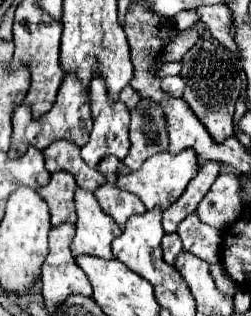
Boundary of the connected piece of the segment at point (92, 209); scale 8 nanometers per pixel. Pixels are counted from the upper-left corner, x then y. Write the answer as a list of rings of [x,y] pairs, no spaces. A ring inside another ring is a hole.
[[[82,187],[76,189],[74,195],[76,203],[76,235],[72,241],[72,255],[96,255],[102,259],[110,259],[110,243],[122,235],[118,223],[100,209],[92,191]]]

